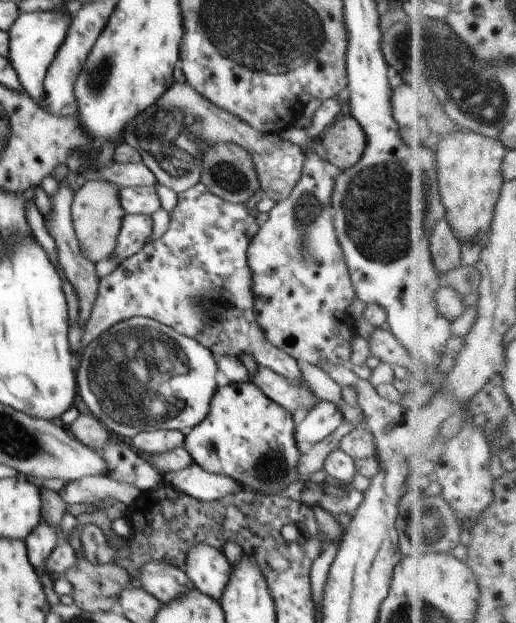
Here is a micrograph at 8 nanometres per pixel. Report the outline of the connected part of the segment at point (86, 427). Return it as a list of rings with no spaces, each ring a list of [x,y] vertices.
[[[80,414],[80,416],[69,426],[71,434],[84,444],[101,452],[105,448],[105,444],[112,438],[111,432],[97,418],[89,416],[89,414]]]

